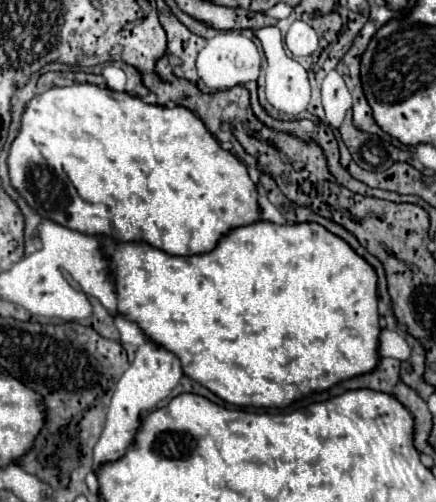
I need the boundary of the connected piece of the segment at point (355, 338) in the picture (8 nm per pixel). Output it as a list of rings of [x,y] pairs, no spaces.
[[[256,221],[252,225],[232,229],[226,237],[220,239],[220,243],[216,245],[214,251],[204,253],[204,255],[192,255],[192,257],[174,257],[174,255],[154,249],[146,243],[116,245],[110,239],[104,241],[104,249],[110,255],[110,273],[114,277],[116,293],[118,293],[118,313],[136,321],[152,341],[156,341],[164,349],[172,351],[180,359],[182,369],[190,379],[208,387],[212,393],[216,393],[220,399],[232,403],[232,405],[286,409],[304,397],[328,391],[330,387],[334,387],[346,379],[372,373],[378,367],[378,361],[380,361],[380,357],[378,357],[380,315],[378,315],[376,271],[344,239],[336,237],[334,233],[330,233],[328,229],[324,229],[318,223],[274,225],[270,221]]]

